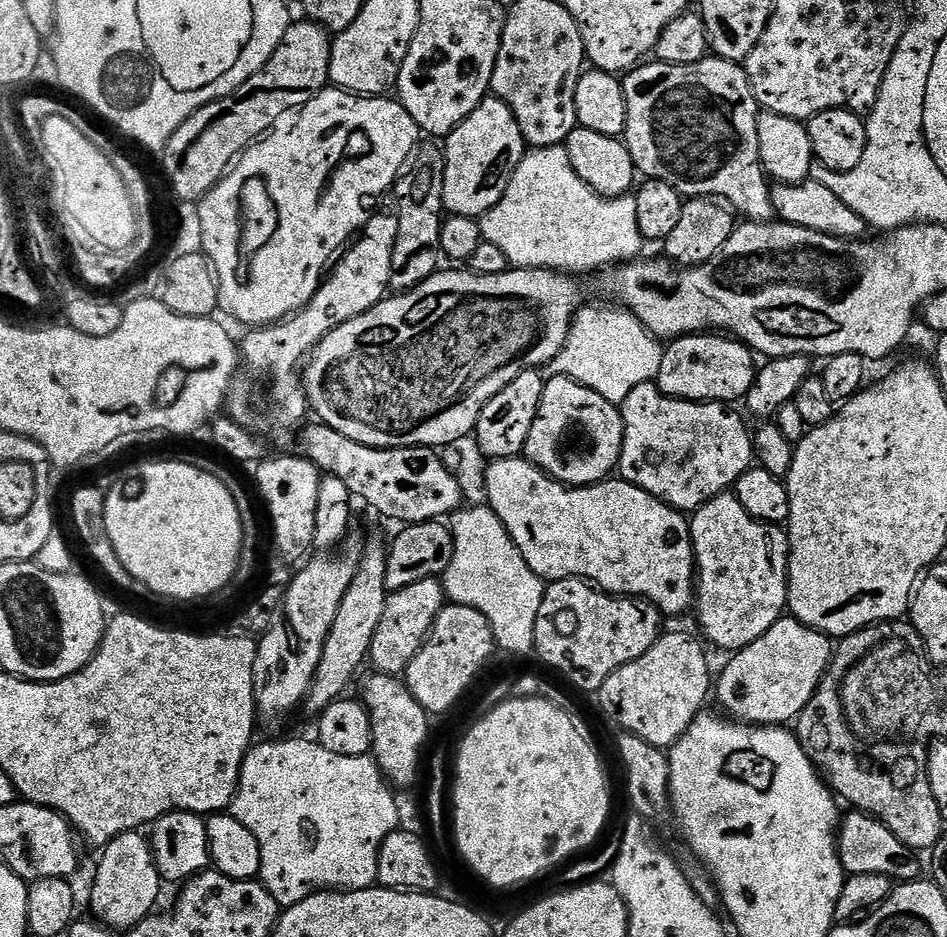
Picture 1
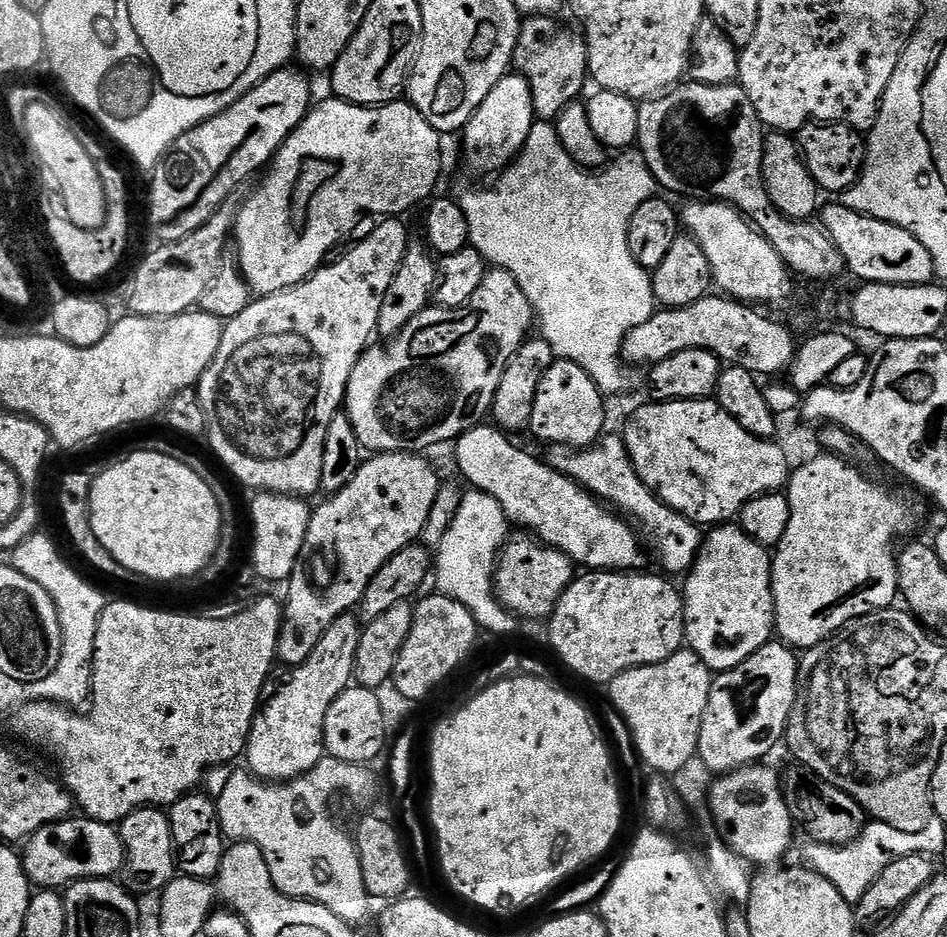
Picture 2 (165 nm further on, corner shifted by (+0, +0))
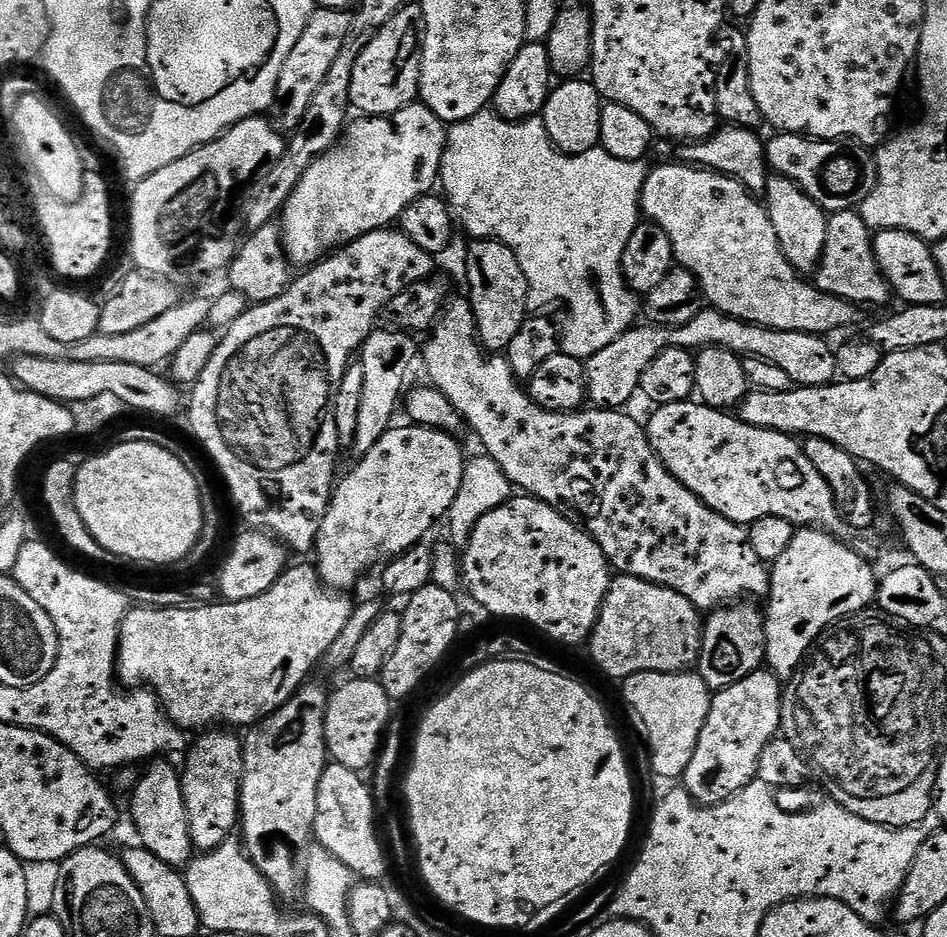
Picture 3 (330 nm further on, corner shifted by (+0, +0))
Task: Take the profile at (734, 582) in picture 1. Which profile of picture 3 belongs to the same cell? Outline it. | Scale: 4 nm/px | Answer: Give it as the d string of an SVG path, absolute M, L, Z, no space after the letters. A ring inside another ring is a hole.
M737 602L717 608L712 616L703 621L702 650L698 674L708 683L709 689L719 690L742 682L751 672L761 671L765 663L764 617L765 613L755 608L752 602Z

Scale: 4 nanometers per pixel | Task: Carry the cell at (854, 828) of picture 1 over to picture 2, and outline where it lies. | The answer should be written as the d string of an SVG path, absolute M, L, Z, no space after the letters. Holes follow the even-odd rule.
M795 767L783 769L782 787L784 789L784 801L791 812L793 821L797 827L802 828L808 836L808 840L824 845L846 845L864 831L864 825L868 822L868 815L860 803L854 801L842 790L819 778L804 780L796 788Z

